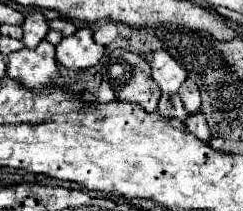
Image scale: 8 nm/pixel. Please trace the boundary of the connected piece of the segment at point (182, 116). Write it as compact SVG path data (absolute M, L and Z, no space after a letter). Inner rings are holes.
M164 93L158 103L158 113L166 119L178 119L178 121L186 121L188 117L188 113L184 111L184 103L178 99L178 95L164 95Z

